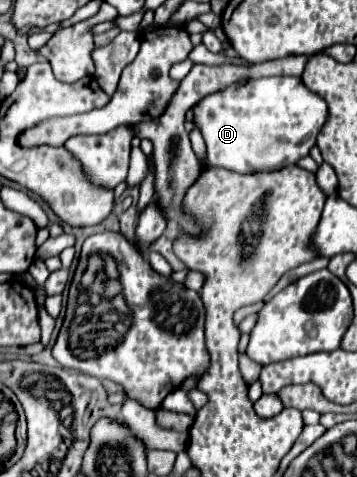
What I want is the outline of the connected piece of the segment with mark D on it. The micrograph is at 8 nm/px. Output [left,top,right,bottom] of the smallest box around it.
[194,77,326,175]

